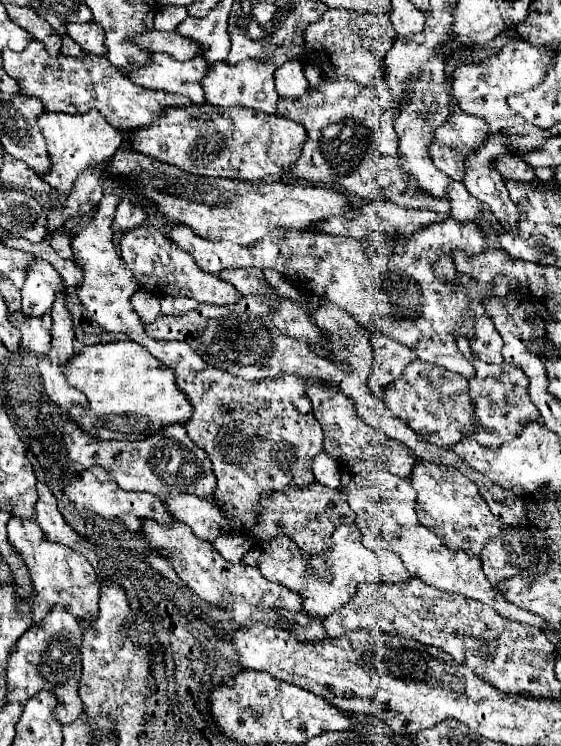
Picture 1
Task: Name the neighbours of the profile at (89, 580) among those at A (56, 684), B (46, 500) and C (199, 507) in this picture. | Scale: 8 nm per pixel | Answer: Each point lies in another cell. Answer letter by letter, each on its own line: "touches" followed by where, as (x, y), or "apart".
A: touches (64, 610)
B: touches (48, 538)
C: apart

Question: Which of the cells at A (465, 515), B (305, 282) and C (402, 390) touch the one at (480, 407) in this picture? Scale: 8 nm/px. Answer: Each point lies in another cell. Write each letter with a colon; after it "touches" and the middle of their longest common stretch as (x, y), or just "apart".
A: apart
B: touches (474, 370)
C: touches (472, 408)

